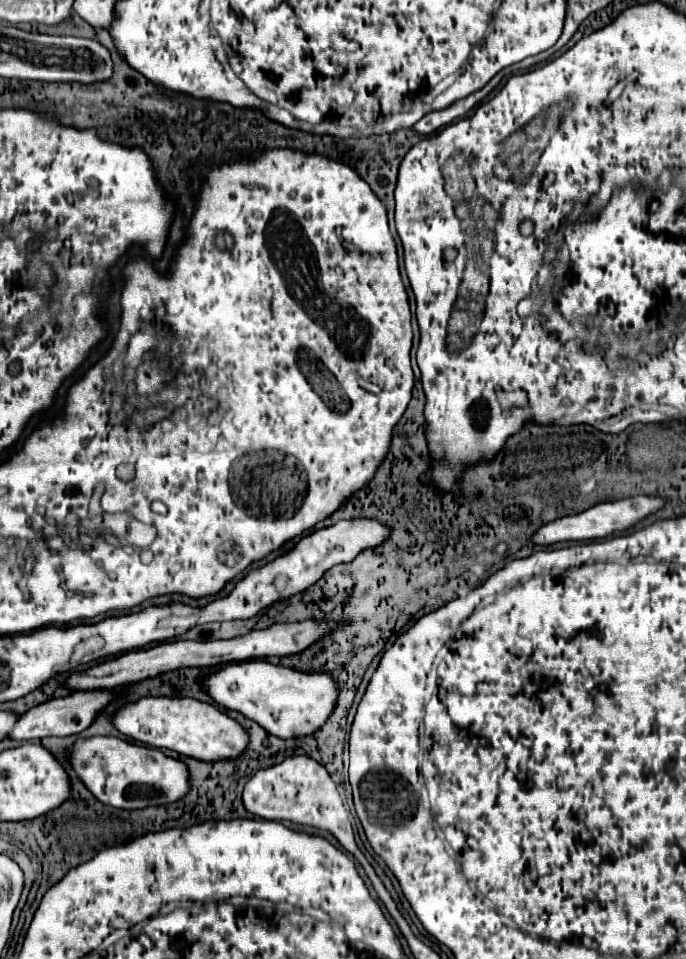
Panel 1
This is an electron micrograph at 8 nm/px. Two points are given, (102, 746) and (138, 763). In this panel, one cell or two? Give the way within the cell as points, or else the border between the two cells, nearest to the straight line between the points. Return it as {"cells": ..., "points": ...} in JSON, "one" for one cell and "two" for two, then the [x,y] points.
{"cells":"one","points":[[116,753]]}

